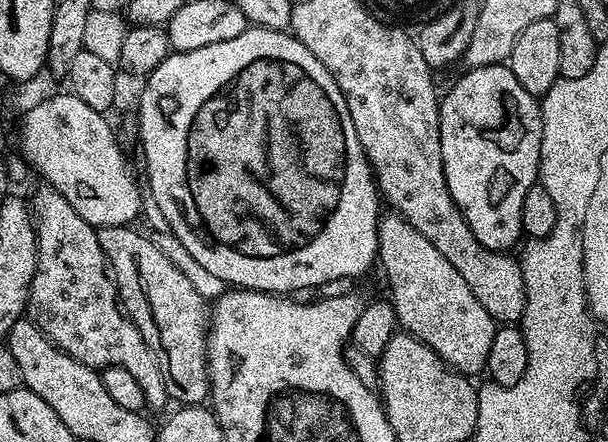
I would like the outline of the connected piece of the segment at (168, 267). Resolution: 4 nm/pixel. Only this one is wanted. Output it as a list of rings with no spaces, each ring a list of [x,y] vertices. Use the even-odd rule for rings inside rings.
[[[133,226],[124,227],[100,227],[97,228],[98,240],[100,241],[100,249],[104,249],[104,257],[110,268],[110,274],[114,277],[114,285],[118,288],[118,301],[122,304],[123,311],[126,316],[134,322],[136,329],[140,329],[140,337],[144,337],[144,341],[148,345],[148,349],[152,349],[152,353],[156,357],[156,361],[160,365],[160,373],[164,373],[166,378],[166,393],[171,400],[175,399],[178,405],[202,405],[207,402],[210,394],[210,370],[206,368],[206,336],[208,334],[208,303],[202,300],[200,292],[194,288],[194,283],[149,239],[146,235],[141,235],[138,231],[133,231]]]

